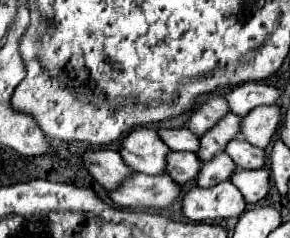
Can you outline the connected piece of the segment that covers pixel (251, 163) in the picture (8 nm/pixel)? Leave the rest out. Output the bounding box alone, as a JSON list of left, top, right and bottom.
[226,138,266,170]

